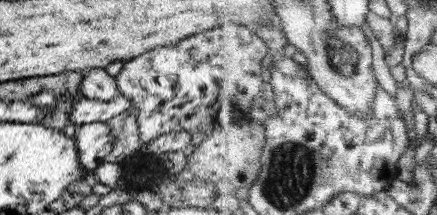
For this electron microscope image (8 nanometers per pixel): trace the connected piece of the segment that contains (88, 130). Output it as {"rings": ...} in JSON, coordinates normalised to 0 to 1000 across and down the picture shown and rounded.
{"rings":[[[245,567],[178,581],[169,600],[169,660],[178,735],[197,805],[208,805],[249,712],[263,628]]]}

